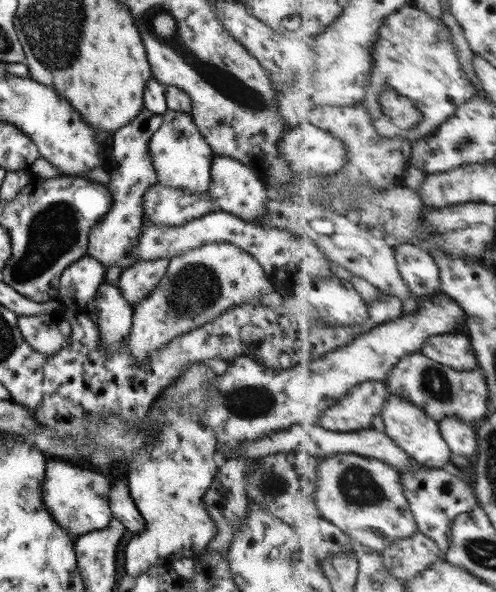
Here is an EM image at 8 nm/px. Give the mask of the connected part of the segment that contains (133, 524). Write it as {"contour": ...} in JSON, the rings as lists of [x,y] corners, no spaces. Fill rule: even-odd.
{"contour":[[[127,478],[116,480],[111,486],[109,508],[113,517],[119,519],[127,530],[135,534],[140,534],[145,530],[145,519],[131,498]]]}

